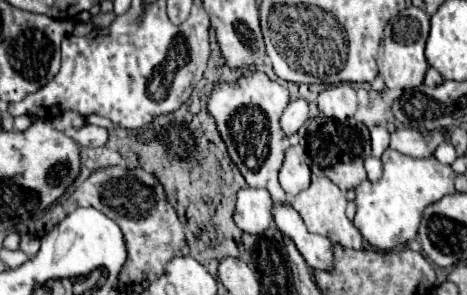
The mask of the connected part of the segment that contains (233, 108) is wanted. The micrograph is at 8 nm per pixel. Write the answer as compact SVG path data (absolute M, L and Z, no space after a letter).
M248 68L234 82L216 82L206 102L206 110L216 120L232 164L242 172L250 188L266 188L274 202L280 200L280 204L288 204L288 196L278 182L284 152L292 146L290 136L284 136L280 128L280 116L288 104L290 92L286 86L272 80L266 72Z

